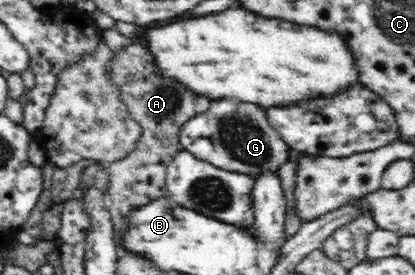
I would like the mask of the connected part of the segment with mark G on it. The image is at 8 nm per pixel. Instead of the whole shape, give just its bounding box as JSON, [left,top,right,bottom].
[179,100,291,178]

